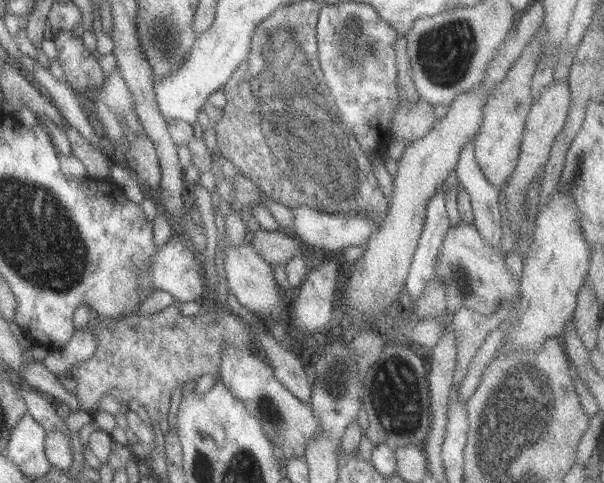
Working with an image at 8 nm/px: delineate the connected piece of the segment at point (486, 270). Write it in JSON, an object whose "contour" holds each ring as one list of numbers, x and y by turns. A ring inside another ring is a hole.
{"contour":[[460,222,457,225,451,225,444,233,436,253,432,276,437,276,437,278,443,280,446,301,445,317,451,317,461,306,472,310,478,318,497,313,498,306,511,294,517,292,518,284,518,280,512,279,512,275,506,268,503,259,503,254,492,248,485,240,482,240,472,224]]}

